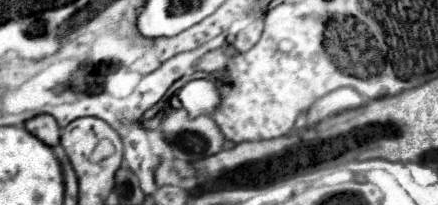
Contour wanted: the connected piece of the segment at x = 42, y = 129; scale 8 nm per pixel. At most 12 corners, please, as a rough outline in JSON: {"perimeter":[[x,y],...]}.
{"perimeter":[[35,116],[25,128],[49,146],[59,144],[53,116]]}

